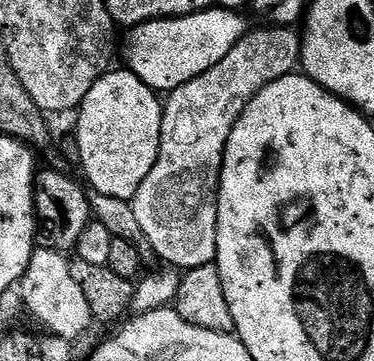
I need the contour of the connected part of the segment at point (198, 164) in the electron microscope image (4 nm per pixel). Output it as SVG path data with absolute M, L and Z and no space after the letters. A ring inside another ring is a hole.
M276 27L257 28L247 31L241 41L221 62L218 62L207 70L206 73L199 74L198 77L191 79L185 85L179 86L177 89L168 93L167 99L163 104L163 126L161 127L161 145L159 146L159 158L155 162L155 166L151 170L151 174L147 174L147 178L143 178L143 182L139 186L139 190L133 196L131 201L135 210L135 218L139 221L139 230L143 230L143 234L147 238L147 242L151 242L153 247L153 255L159 261L164 262L168 267L178 270L188 270L190 268L198 268L199 266L207 266L214 263L217 259L217 199L219 198L219 186L221 185L221 167L223 166L223 158L225 157L225 147L227 146L227 138L231 134L231 130L235 126L235 122L243 114L243 110L251 102L251 98L255 94L259 94L259 90L263 90L263 86L267 86L271 82L275 82L279 78L290 75L298 67L301 58L301 37L292 27Z

